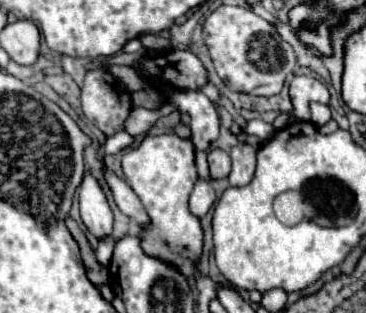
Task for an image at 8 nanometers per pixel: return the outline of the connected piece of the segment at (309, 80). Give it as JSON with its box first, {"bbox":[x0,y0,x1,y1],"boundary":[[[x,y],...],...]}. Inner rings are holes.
{"bbox":[289,75,329,121],"boundary":[[[295,75],[291,79],[289,93],[291,93],[291,101],[295,105],[295,117],[299,121],[309,121],[309,101],[319,101],[323,105],[329,103],[327,87],[315,77]]]}

